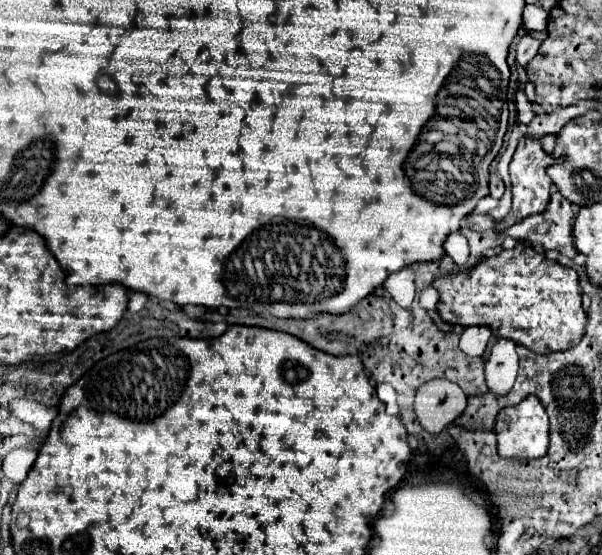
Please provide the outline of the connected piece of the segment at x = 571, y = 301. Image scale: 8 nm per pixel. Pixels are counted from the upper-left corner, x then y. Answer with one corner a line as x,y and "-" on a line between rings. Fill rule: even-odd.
520,242
512,250
502,250
498,256
480,260
474,268
458,274
446,274
432,282
438,290
438,314
448,324
468,326
488,326
496,338
508,338
536,354
562,352
576,346
584,336
586,314
582,310
582,290
578,284
578,274
572,268
560,266
538,254
528,244

